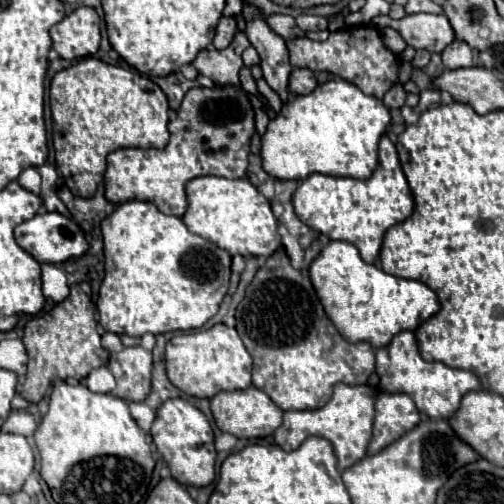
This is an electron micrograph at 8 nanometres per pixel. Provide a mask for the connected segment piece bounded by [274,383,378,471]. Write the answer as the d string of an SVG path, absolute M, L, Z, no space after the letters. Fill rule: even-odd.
M338 383L334 387L332 399L320 409L306 411L286 411L284 423L274 431L274 441L284 451L294 451L302 445L306 437L318 435L332 443L334 455L338 459L338 469L344 471L366 455L366 447L372 439L372 423L374 423L374 399L378 397L378 389L370 385L344 385Z

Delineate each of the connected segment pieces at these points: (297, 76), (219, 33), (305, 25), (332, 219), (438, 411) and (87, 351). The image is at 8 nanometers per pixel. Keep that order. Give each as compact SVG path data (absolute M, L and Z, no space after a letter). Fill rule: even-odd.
M292 69L290 83L288 83L292 95L306 95L306 93L314 91L316 85L318 85L316 77L310 69Z
M222 17L218 27L216 27L216 35L214 35L212 45L216 49L226 49L232 43L234 35L236 35L236 21L234 21L234 17Z
M298 15L296 23L302 31L324 31L324 29L328 29L328 21L324 17L316 17L316 15Z
M388 135L380 139L378 153L378 167L374 175L366 181L314 173L304 179L294 193L294 211L302 223L330 239L340 239L356 245L366 263L376 261L386 229L402 223L414 209L412 191L400 167L396 145L390 141Z
M400 331L386 347L376 349L376 373L380 377L382 391L398 391L410 395L418 411L432 419L448 419L458 409L460 399L468 391L480 391L480 381L474 373L448 367L440 361L424 361L418 353L412 331Z
M72 285L70 295L62 303L58 303L50 313L38 319L30 319L26 323L22 341L26 345L30 361L26 381L20 389L20 395L26 401L38 403L56 377L84 379L92 369L98 369L108 363L110 353L100 345L95 313L96 307L88 291L82 291L79 285Z

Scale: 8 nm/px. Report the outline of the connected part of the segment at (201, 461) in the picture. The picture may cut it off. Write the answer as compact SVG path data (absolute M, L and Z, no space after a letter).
M180 397L164 401L156 411L156 419L150 429L150 435L152 435L152 441L158 449L158 453L164 457L172 477L178 483L204 487L214 481L216 449L214 449L212 427L208 423L206 415L200 409L196 409L192 403L188 403L186 399L180 399Z

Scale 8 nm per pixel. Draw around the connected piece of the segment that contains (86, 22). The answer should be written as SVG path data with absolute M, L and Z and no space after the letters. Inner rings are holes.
M78 7L50 29L50 37L62 59L94 55L100 47L100 19L92 7Z

